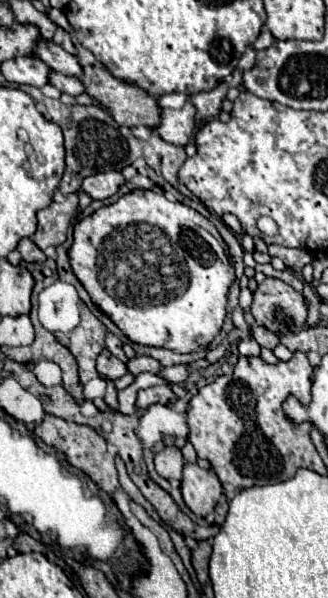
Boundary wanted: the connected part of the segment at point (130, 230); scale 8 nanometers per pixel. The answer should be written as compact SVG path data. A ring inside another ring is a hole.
M133 190L115 204L103 206L77 222L73 238L69 260L75 276L85 286L91 300L131 342L175 352L195 352L205 348L219 334L227 314L225 296L235 280L235 270L219 232L197 210L177 200L167 200L153 190ZM139 272L145 276L145 282L139 282Z

